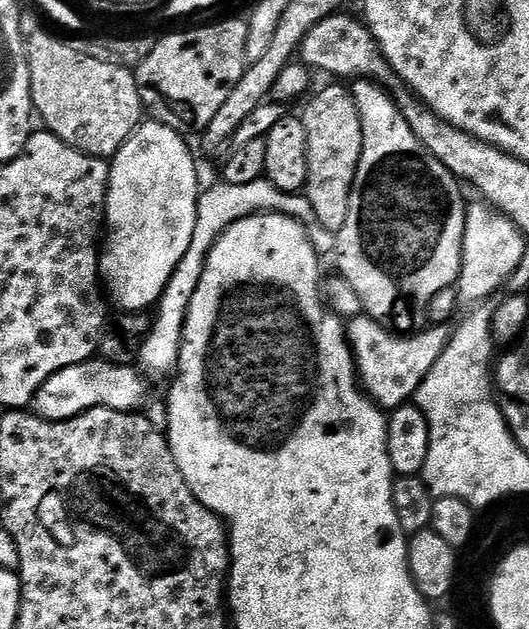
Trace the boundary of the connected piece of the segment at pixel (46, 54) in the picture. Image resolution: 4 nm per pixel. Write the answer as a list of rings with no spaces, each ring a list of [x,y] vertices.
[[[35,19],[28,21],[27,31],[25,48],[32,69],[32,101],[38,118],[40,120],[43,118],[42,126],[52,131],[61,141],[73,145],[79,151],[84,151],[86,155],[113,157],[145,119],[143,115],[145,95],[135,79],[134,70],[110,63],[105,58],[98,59],[79,47],[70,47],[69,44],[62,43]]]

